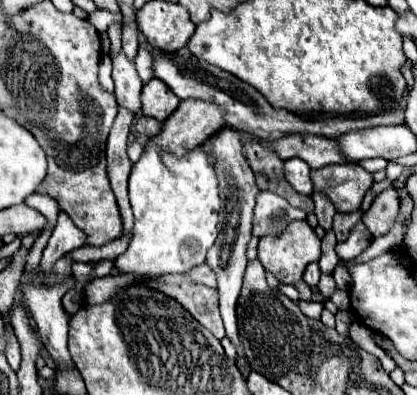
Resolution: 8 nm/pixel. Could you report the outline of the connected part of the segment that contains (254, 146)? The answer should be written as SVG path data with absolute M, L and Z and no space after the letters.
M250 140L244 144L250 168L256 174L256 182L260 190L270 190L276 192L278 196L286 198L292 206L304 210L304 212L312 212L314 204L310 196L302 196L298 194L288 182L284 182L284 172L282 172L282 164L284 160L278 158L278 154L268 148L262 146L260 140Z

